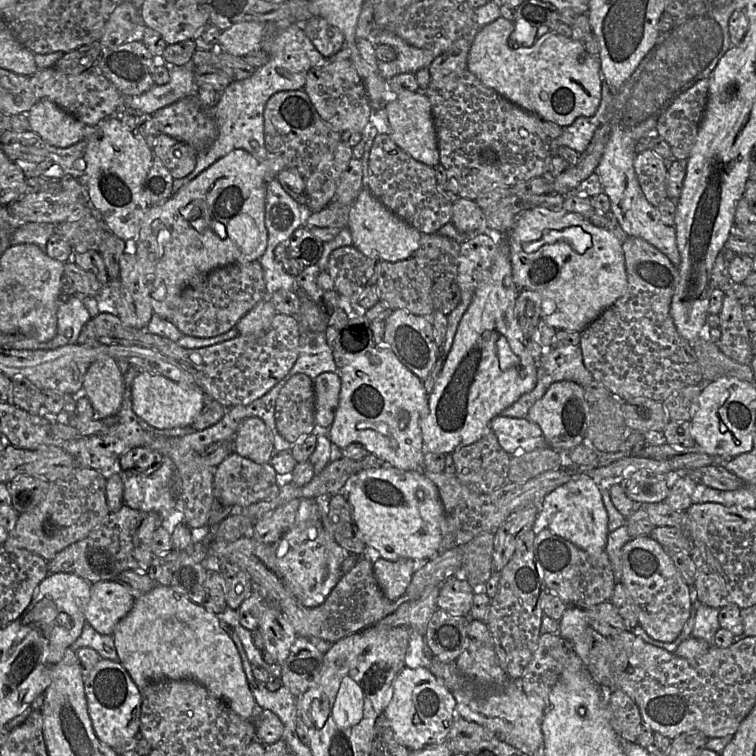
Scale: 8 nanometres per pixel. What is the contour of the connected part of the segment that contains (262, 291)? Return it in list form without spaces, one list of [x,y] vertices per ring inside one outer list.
[[[254,260],[246,263],[234,263],[215,269],[199,284],[184,288],[178,297],[178,305],[172,310],[170,321],[183,335],[211,338],[234,328],[247,312],[258,302],[266,298],[268,296],[260,261]]]

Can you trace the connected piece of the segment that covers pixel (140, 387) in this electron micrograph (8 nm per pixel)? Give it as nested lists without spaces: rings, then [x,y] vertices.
[[[139,373],[132,382],[131,401],[134,413],[157,429],[192,426],[206,403],[206,395],[198,386],[180,385],[160,374]]]

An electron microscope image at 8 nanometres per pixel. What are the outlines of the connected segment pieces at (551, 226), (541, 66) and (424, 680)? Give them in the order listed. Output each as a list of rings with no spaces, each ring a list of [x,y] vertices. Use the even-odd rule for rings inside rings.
[[[535,208],[522,212],[507,233],[513,279],[518,293],[528,294],[541,320],[555,329],[581,332],[626,291],[627,272],[620,242],[607,228],[599,228],[580,214]]]
[[[502,16],[480,28],[469,51],[467,70],[511,103],[561,127],[570,126],[579,117],[594,115],[602,96],[603,75],[599,57],[586,51],[584,41],[576,41],[556,32],[542,35],[532,46],[521,45],[517,42],[515,30],[515,23]]]
[[[404,667],[393,683],[392,693],[388,696],[383,713],[398,742],[410,751],[415,751],[445,742],[454,723],[455,706],[456,700],[451,690],[426,667]]]

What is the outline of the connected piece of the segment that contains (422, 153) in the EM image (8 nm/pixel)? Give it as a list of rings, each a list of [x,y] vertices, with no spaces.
[[[424,91],[402,92],[400,94],[393,95],[389,102],[385,105],[384,114],[379,115],[381,117],[385,117],[389,126],[390,137],[403,151],[411,155],[417,161],[428,166],[436,167],[440,164],[438,140],[432,119],[432,107],[430,100]]]

